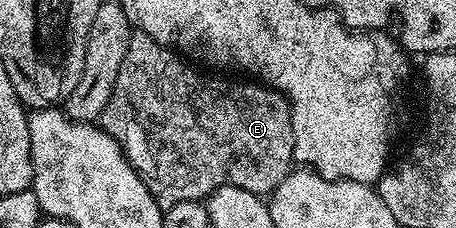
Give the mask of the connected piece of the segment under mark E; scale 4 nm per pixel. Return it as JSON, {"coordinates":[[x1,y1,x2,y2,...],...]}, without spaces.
{"coordinates":[[141,31,131,32,128,49,124,51,124,61,120,63,120,75,116,75,112,95,98,120,101,128,119,142,123,151,126,152,130,166,137,171,140,179,148,187,150,194,157,199,158,206,164,211,171,209,172,206,181,201,202,201,225,185,244,187,244,191,252,191,259,195,273,193,274,188,292,172,292,166,295,164,290,100,283,93,270,88,269,85,255,83,250,79,242,79,246,81,229,81,226,77,209,77,206,73,197,73,189,64,193,65,189,60,179,56,175,50,169,49,167,45,156,43,156,39,152,39,147,33]]}

